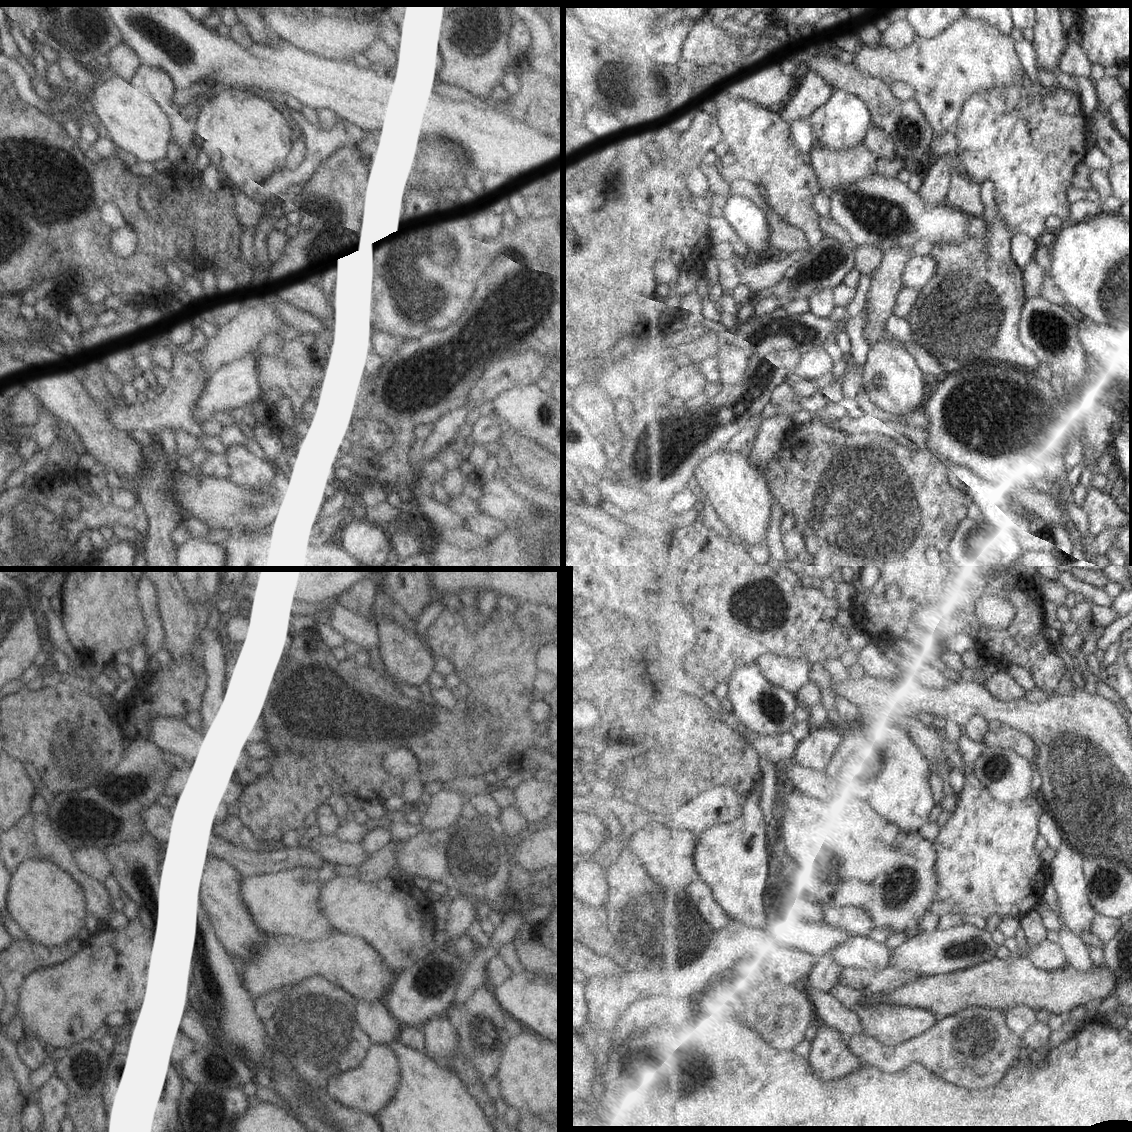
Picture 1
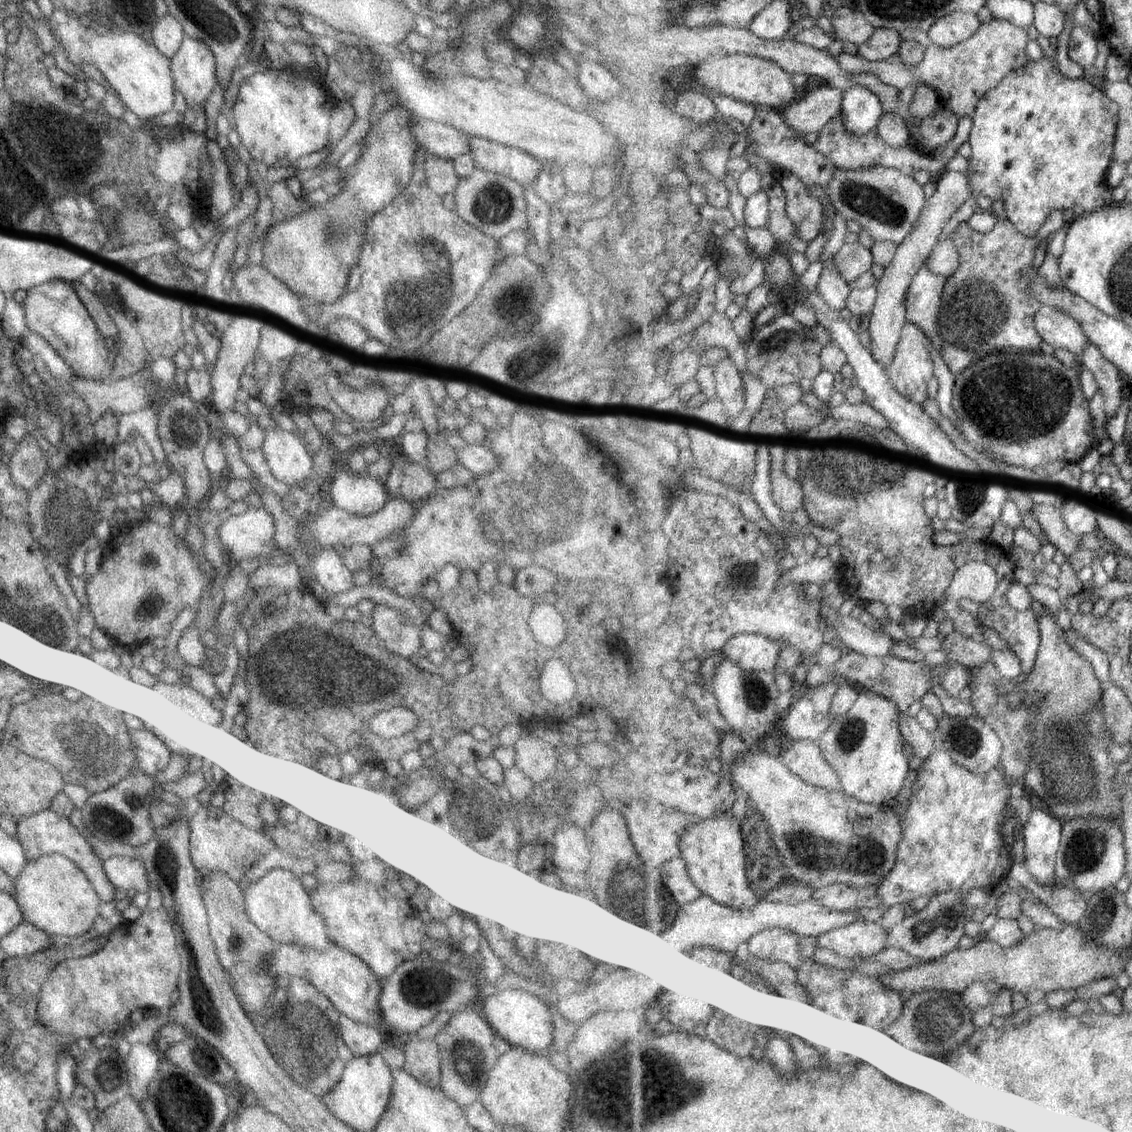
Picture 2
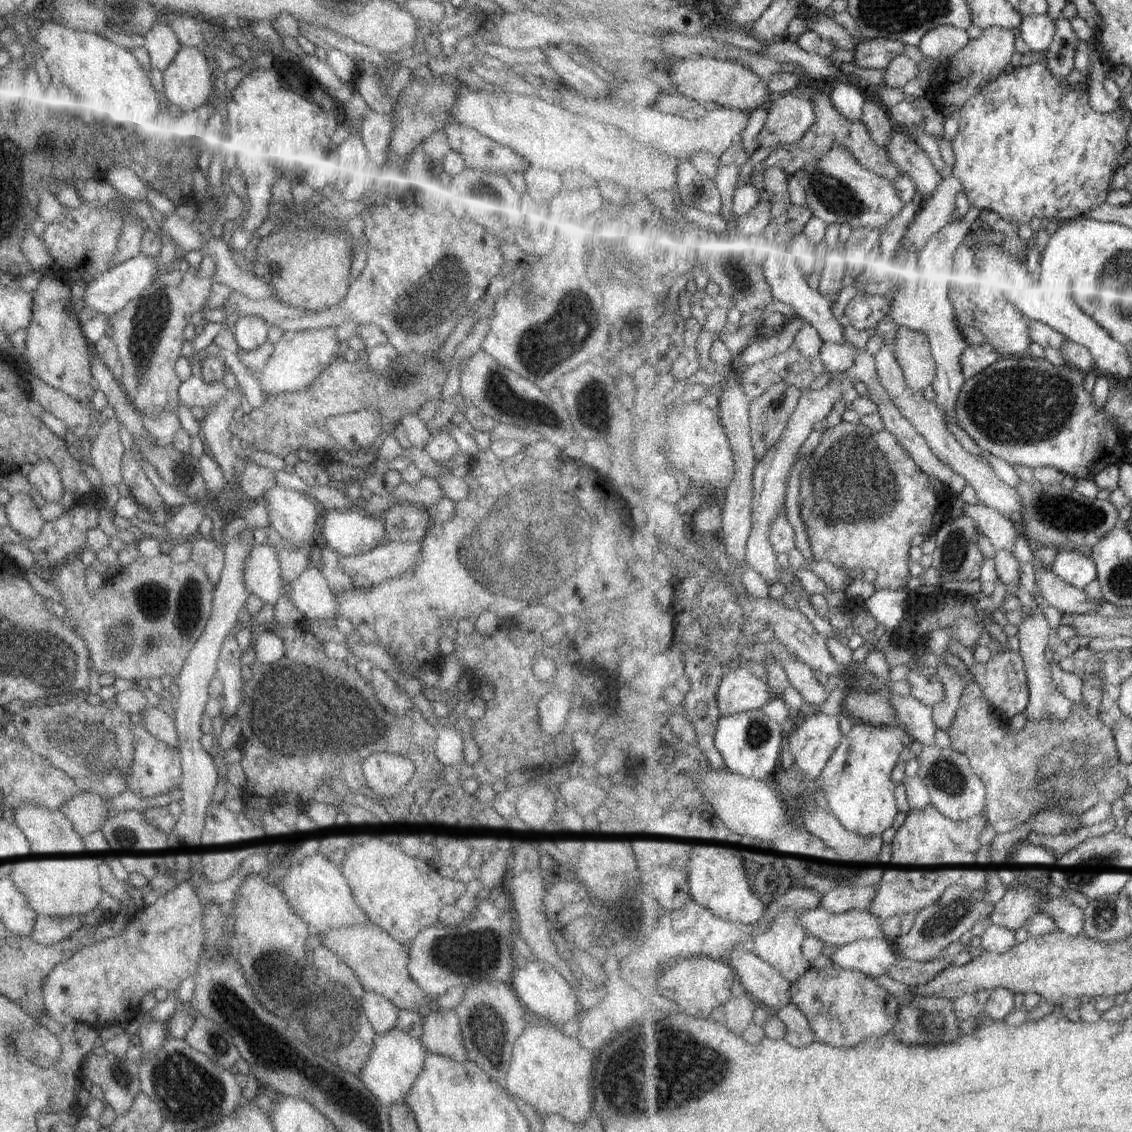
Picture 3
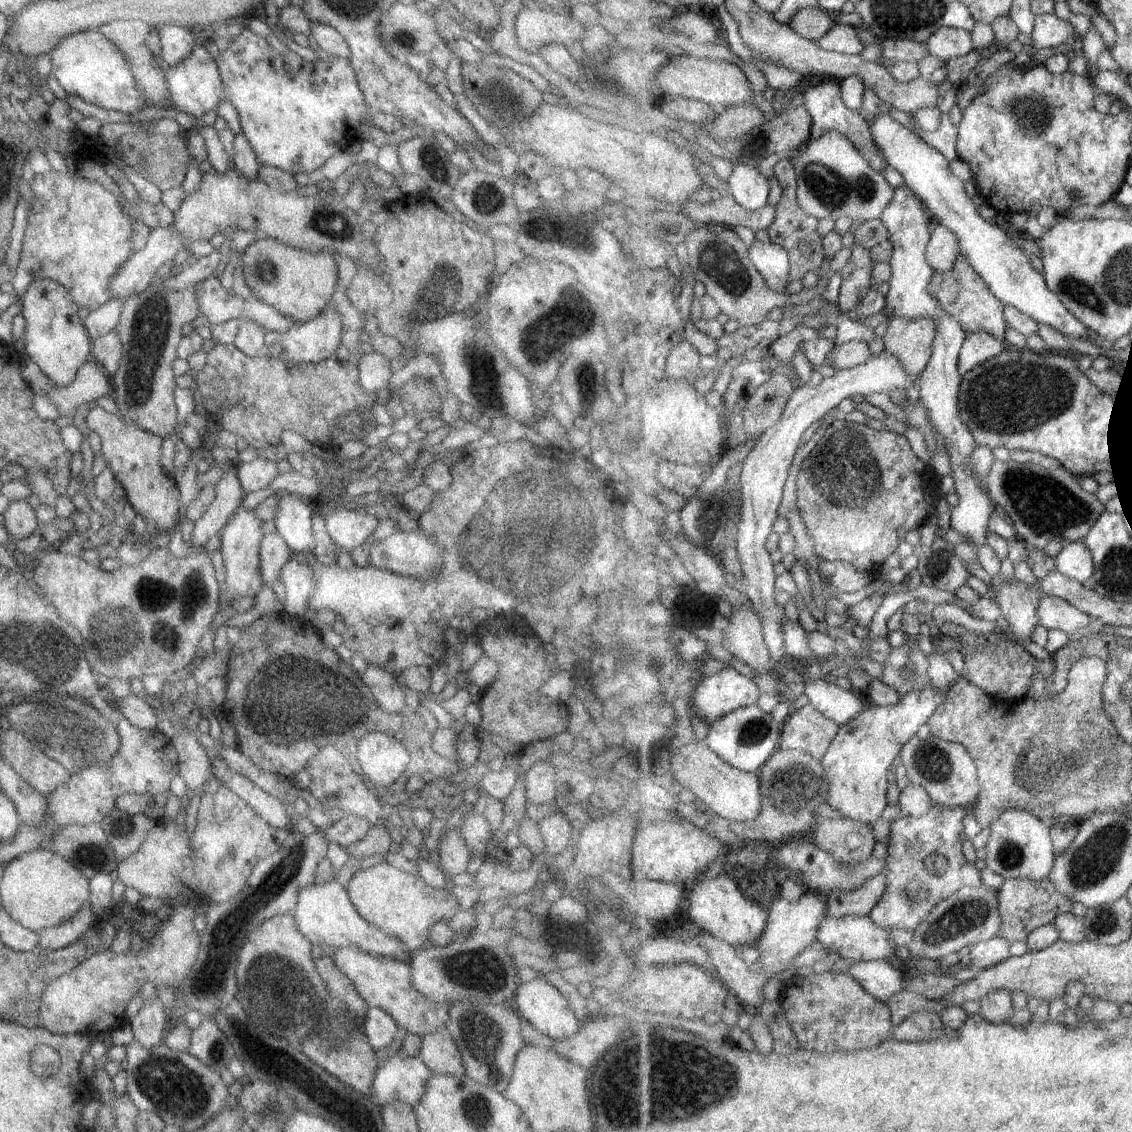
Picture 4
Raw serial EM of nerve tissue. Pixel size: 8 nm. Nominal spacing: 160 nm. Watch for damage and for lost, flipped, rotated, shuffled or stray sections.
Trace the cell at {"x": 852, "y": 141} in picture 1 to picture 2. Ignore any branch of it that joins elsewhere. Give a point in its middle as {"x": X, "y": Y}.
{"x": 862, "y": 110}

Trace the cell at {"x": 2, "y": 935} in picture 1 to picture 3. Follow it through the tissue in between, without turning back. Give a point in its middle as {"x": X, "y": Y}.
{"x": 46, "y": 931}

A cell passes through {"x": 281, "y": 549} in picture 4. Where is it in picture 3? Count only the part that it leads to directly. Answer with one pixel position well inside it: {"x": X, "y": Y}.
{"x": 262, "y": 577}

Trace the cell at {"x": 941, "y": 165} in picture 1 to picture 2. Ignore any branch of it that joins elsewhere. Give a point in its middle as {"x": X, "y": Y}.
{"x": 889, "y": 320}

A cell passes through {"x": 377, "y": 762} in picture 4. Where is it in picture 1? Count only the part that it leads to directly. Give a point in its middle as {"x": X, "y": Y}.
{"x": 402, "y": 763}

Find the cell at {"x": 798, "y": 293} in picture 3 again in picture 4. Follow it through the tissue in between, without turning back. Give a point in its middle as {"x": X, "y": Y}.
{"x": 773, "y": 262}

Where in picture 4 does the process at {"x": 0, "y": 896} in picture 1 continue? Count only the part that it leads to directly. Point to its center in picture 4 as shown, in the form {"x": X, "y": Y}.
{"x": 0, "y": 813}

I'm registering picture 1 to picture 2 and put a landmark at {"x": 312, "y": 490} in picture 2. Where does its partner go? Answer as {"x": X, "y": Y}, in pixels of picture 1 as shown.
{"x": 319, "y": 534}

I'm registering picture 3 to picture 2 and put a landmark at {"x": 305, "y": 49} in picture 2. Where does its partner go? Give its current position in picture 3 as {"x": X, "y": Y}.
{"x": 294, "y": 55}

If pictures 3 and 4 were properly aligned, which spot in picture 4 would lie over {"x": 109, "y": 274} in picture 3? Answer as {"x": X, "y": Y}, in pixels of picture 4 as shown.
{"x": 103, "y": 270}

